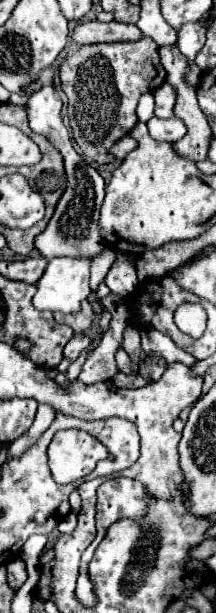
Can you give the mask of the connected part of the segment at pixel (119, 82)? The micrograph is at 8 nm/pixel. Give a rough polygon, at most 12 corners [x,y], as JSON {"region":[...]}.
{"region":[[157,44],[81,46],[61,62],[67,116],[85,158],[137,124],[165,84]]}

